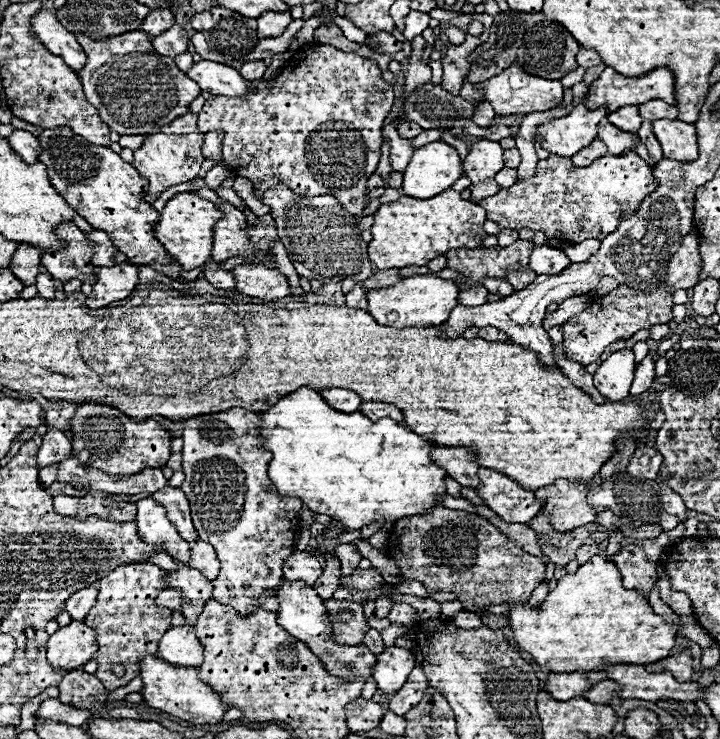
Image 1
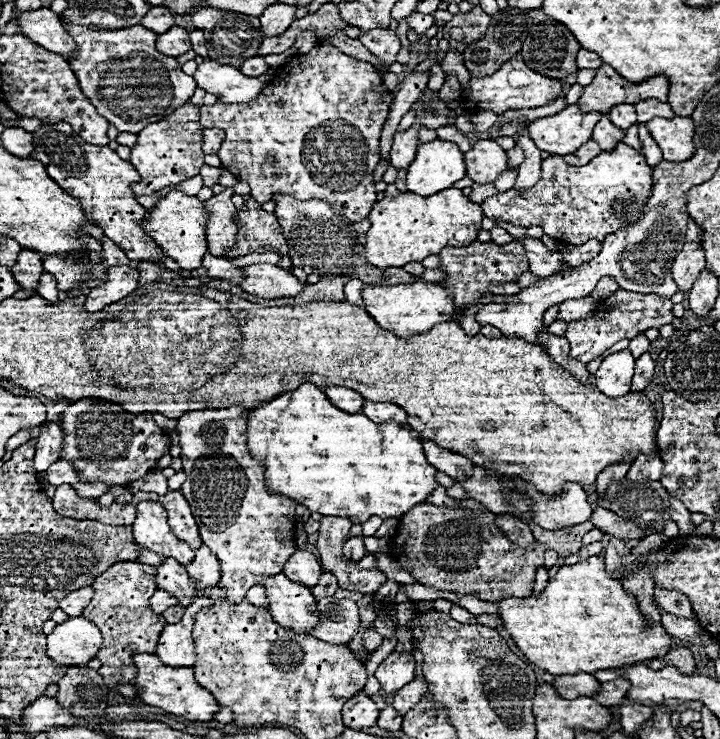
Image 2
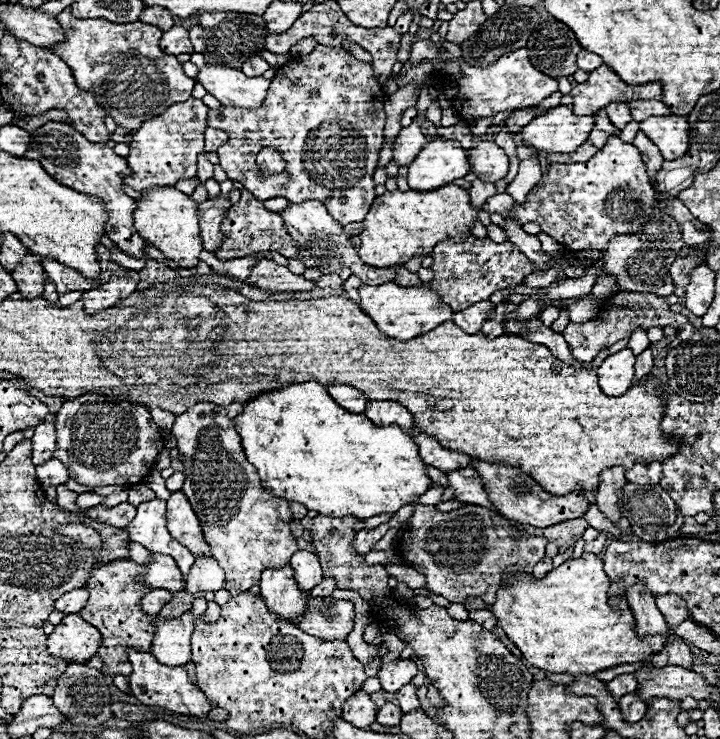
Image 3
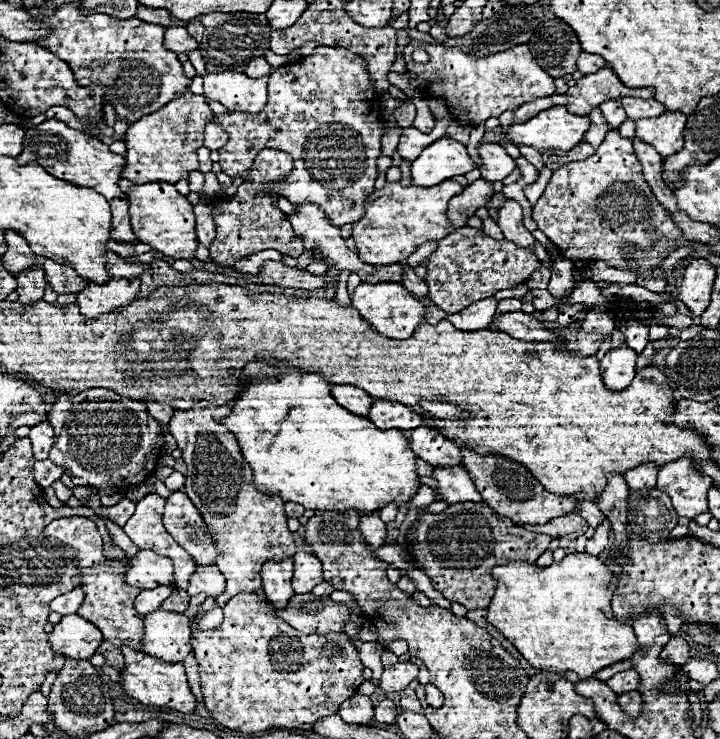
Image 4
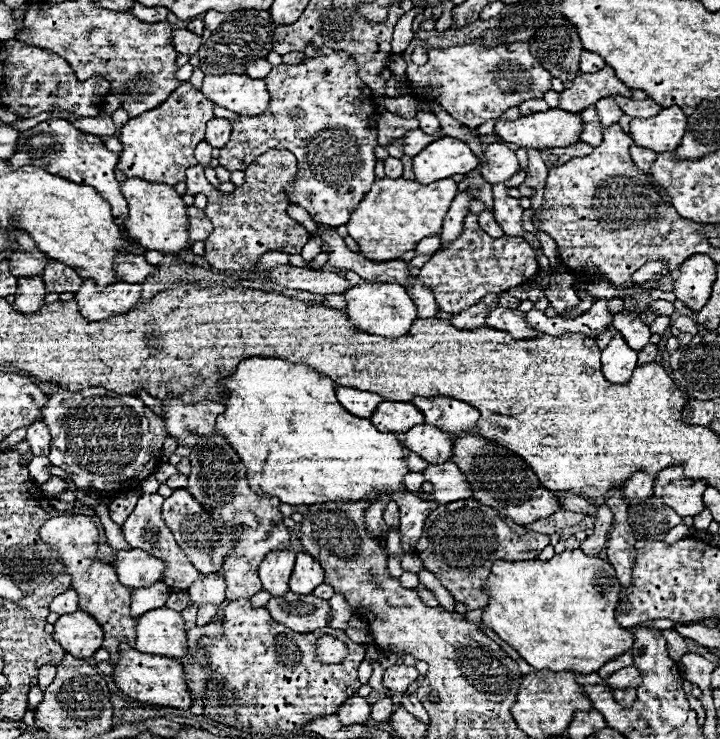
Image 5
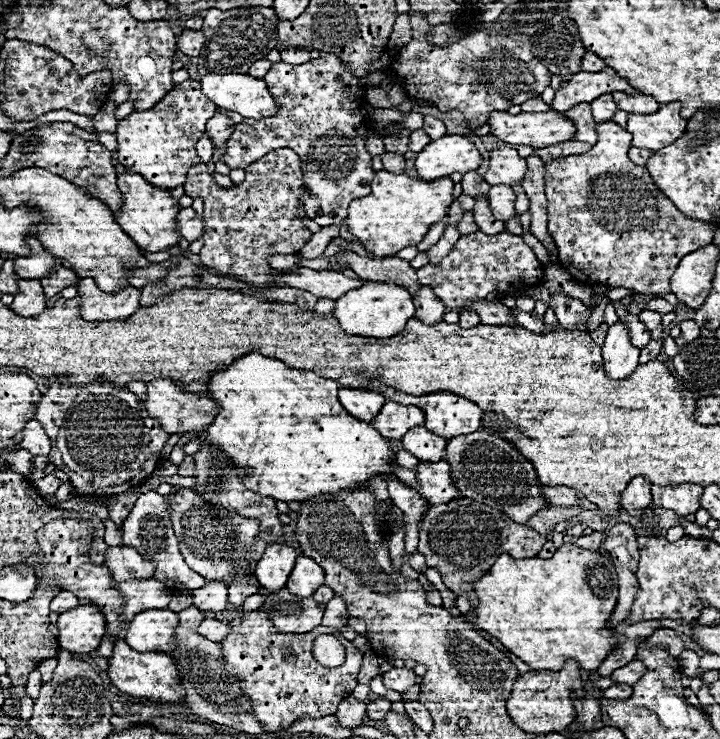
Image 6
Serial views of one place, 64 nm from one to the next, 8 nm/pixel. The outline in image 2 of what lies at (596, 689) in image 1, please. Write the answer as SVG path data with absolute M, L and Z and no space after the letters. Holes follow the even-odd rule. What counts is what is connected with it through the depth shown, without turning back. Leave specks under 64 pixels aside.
M616 678L616 680L612 680L612 682L604 682L602 686L600 686L600 692L596 692L592 698L598 702L598 704L604 704L604 706L614 706L614 704L618 704L622 698L624 698L624 694L628 692L628 682L624 682L622 678Z

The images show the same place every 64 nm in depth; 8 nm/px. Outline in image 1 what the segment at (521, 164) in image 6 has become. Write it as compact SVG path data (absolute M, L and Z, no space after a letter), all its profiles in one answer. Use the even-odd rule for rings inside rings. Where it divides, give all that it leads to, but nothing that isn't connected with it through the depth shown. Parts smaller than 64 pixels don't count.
M480 140L476 144L470 146L470 152L462 164L464 174L472 180L472 182L480 182L486 178L496 176L502 168L502 146L498 142L490 142L490 140Z

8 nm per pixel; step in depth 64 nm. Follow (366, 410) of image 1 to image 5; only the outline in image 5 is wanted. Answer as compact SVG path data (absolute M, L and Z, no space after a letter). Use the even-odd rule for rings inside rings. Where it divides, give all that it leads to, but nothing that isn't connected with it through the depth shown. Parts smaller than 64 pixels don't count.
M380 402L372 414L372 424L380 432L406 432L412 426L424 424L424 414L408 402Z

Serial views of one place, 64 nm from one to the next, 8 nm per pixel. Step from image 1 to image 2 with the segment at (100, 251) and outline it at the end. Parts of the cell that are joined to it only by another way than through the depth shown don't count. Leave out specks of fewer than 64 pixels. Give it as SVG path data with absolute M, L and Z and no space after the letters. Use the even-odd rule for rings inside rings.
M104 238L104 240L100 240L100 244L102 244L102 264L104 266L120 266L120 264L130 264L130 260L126 258L126 254L116 246L116 244L112 244L110 242L110 238Z

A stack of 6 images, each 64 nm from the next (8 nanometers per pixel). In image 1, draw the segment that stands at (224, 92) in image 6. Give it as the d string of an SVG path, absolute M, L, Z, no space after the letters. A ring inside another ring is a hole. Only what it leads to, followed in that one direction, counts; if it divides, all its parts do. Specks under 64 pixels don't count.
M200 60L194 62L194 66L186 72L188 78L192 78L202 92L208 92L212 96L244 96L248 90L248 82L240 76L238 70L212 62L212 60Z

